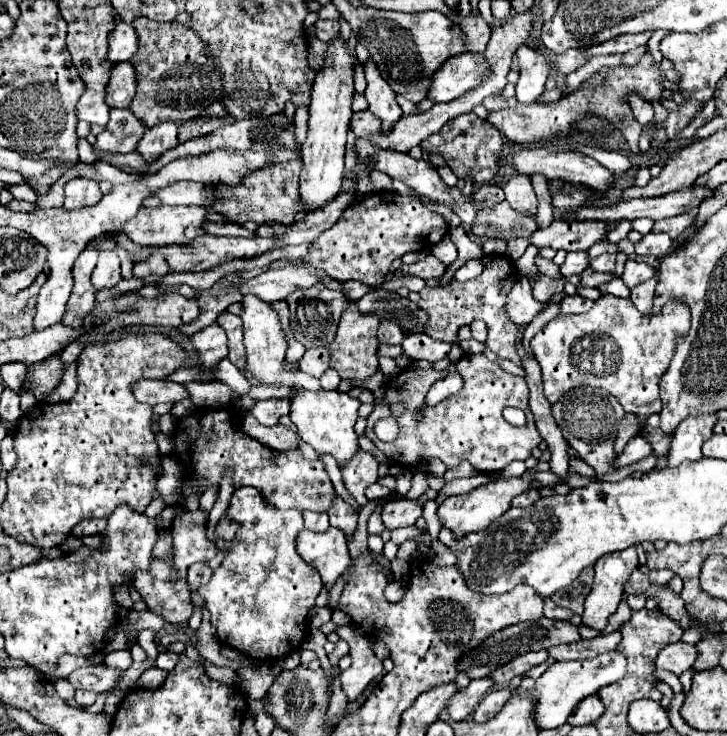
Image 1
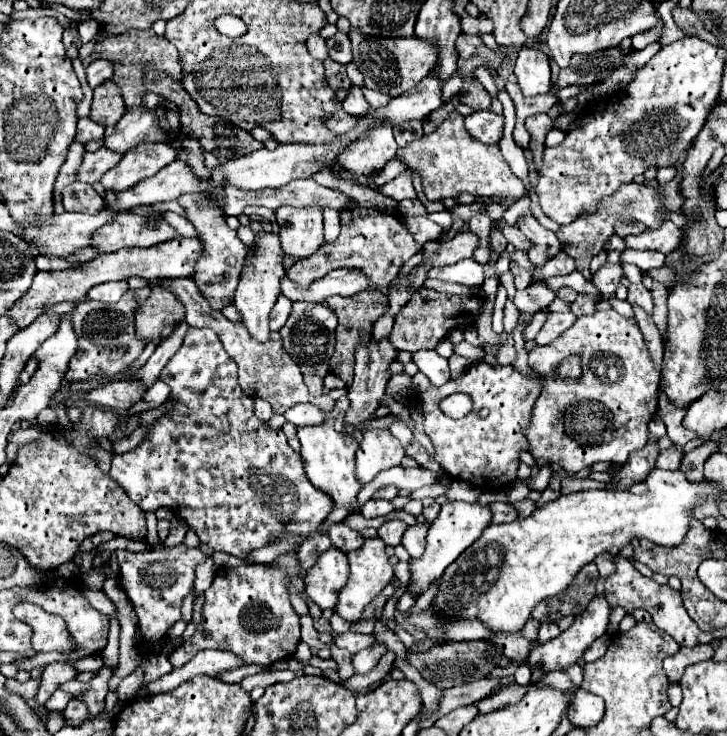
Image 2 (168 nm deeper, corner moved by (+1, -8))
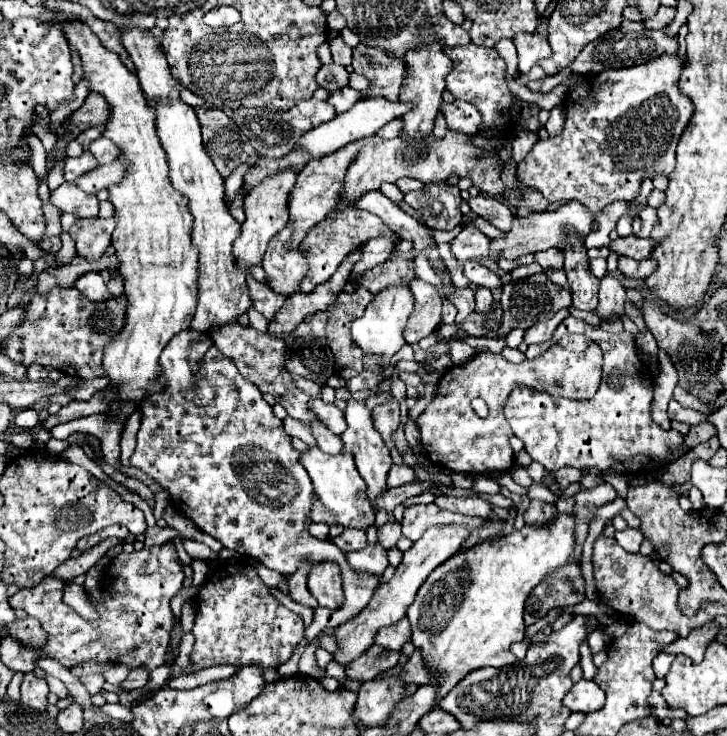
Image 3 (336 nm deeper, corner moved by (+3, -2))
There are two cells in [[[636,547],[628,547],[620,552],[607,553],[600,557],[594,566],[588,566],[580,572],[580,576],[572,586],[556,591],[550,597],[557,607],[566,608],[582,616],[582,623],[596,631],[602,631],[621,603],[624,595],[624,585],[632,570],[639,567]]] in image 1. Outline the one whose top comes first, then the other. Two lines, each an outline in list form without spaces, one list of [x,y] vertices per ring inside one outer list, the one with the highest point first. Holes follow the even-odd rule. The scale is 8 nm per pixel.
[[[628,547],[620,552],[607,553],[607,556],[600,557],[594,564],[595,577],[592,590],[584,600],[584,612],[582,612],[582,623],[596,631],[602,631],[608,623],[609,617],[613,615],[621,603],[624,595],[624,585],[631,575],[632,570],[639,567],[636,547]]]
[[[588,566],[580,572],[580,576],[572,586],[554,592],[550,599],[556,603],[557,607],[569,609],[572,613],[581,616],[584,612],[584,600],[592,590],[594,577],[594,566]]]

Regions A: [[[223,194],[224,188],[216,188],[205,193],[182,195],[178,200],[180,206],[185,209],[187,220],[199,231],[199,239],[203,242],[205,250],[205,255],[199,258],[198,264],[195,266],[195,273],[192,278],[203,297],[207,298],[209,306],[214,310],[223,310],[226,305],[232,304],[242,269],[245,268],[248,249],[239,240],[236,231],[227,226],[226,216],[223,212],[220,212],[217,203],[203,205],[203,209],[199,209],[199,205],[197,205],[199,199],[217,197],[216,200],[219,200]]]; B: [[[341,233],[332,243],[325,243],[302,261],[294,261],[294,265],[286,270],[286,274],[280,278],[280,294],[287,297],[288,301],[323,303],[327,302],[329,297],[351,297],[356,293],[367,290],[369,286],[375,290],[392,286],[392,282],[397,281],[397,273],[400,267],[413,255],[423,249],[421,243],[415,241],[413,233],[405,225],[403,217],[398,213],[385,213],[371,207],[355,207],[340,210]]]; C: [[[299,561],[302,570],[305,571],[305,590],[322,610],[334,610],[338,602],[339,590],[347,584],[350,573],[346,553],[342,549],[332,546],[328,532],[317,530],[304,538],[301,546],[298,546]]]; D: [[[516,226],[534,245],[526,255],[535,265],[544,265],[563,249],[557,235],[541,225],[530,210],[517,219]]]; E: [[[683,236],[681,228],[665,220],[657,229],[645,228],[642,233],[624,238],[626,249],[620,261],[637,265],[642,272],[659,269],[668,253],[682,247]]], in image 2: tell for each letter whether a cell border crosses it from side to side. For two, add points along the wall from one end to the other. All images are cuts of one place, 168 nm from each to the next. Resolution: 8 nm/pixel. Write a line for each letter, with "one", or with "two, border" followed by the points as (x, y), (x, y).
A: one
B: two, border (285, 274), (305, 285), (330, 270), (348, 267), (361, 272), (379, 288)
C: two, border (331, 546), (324, 550), (312, 565), (304, 570)
D: one
E: two, border (626, 248), (658, 249), (665, 255)

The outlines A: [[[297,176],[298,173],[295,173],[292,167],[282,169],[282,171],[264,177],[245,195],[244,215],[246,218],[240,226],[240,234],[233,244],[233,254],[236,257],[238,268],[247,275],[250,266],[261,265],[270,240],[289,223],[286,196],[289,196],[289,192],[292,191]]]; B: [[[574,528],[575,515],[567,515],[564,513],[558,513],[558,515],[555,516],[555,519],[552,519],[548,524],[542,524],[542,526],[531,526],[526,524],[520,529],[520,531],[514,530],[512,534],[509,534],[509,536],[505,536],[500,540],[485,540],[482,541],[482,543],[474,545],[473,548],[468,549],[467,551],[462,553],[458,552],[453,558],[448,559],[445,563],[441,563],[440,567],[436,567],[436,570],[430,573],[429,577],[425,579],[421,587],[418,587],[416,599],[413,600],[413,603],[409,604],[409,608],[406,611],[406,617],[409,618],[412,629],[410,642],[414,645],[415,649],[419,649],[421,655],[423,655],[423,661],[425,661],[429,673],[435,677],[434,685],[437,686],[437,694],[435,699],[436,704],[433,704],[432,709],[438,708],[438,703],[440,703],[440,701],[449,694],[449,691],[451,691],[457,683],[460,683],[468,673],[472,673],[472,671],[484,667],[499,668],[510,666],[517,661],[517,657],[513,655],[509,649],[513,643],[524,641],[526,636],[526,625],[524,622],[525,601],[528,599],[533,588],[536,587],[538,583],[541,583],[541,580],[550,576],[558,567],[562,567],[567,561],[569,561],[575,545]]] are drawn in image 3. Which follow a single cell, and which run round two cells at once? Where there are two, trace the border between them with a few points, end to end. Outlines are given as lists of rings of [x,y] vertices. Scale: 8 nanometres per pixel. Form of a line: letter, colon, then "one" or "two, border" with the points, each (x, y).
A: one
B: one

